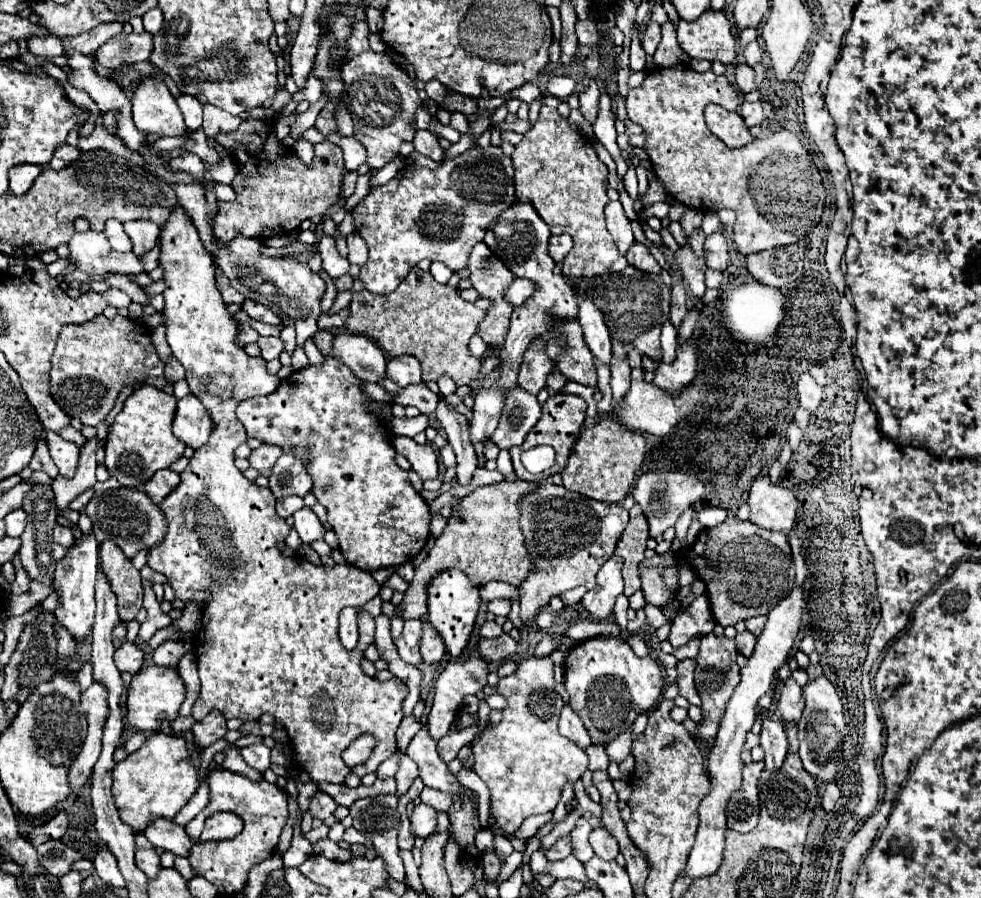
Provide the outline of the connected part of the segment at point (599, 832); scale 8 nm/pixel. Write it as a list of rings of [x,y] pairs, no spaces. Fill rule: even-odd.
[[[603,827],[593,829],[593,833],[591,833],[591,837],[589,837],[589,843],[591,843],[595,855],[601,857],[601,859],[611,861],[611,859],[615,859],[615,857],[619,855],[619,845],[617,845],[617,841],[615,841],[609,833],[605,833]]]

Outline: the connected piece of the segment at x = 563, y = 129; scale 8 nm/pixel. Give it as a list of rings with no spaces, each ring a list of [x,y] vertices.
[[[541,107],[537,123],[523,135],[513,155],[513,183],[519,201],[529,201],[539,217],[549,225],[551,235],[569,233],[575,241],[569,257],[563,259],[563,275],[567,277],[599,277],[619,273],[627,267],[627,259],[619,255],[611,233],[605,225],[607,167],[597,159],[593,145],[569,127],[569,121],[557,109]]]

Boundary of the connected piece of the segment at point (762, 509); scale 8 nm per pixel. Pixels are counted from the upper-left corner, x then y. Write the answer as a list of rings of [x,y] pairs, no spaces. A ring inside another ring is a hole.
[[[769,475],[757,477],[749,489],[749,521],[763,529],[789,533],[795,527],[797,497],[791,489],[771,483]]]

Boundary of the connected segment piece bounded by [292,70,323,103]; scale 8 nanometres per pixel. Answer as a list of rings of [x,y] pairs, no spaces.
[[[312,70],[306,80],[305,86],[292,95],[292,100],[296,102],[308,100],[309,103],[316,103],[321,98],[322,92],[322,83]]]

